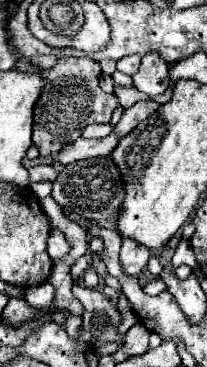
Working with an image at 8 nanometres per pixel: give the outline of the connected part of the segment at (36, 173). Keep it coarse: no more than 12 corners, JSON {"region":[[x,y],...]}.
{"region":[[50,165],[32,167],[30,185],[36,181],[54,181],[58,171]]}

